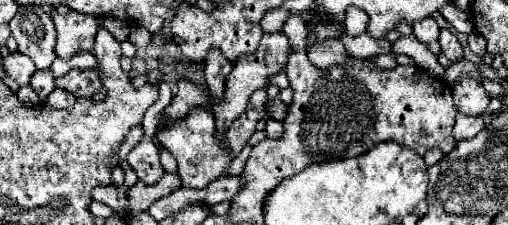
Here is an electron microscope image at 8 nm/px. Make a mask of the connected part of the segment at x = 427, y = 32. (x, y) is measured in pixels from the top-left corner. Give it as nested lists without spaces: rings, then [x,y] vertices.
[[[427,17],[419,23],[413,25],[413,35],[423,43],[427,45],[433,53],[439,53],[439,25],[435,23],[433,17]]]

